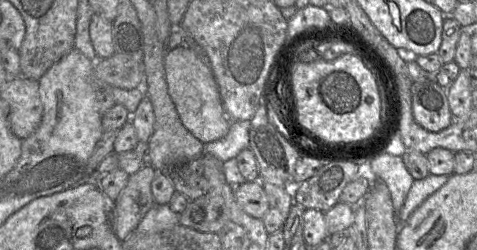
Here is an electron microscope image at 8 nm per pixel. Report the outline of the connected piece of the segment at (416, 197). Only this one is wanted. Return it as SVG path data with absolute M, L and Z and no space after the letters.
M429 174L424 179L413 181L404 204L397 212L397 234L399 233L399 223L405 223L411 214L429 196L439 190L448 181L449 176Z

